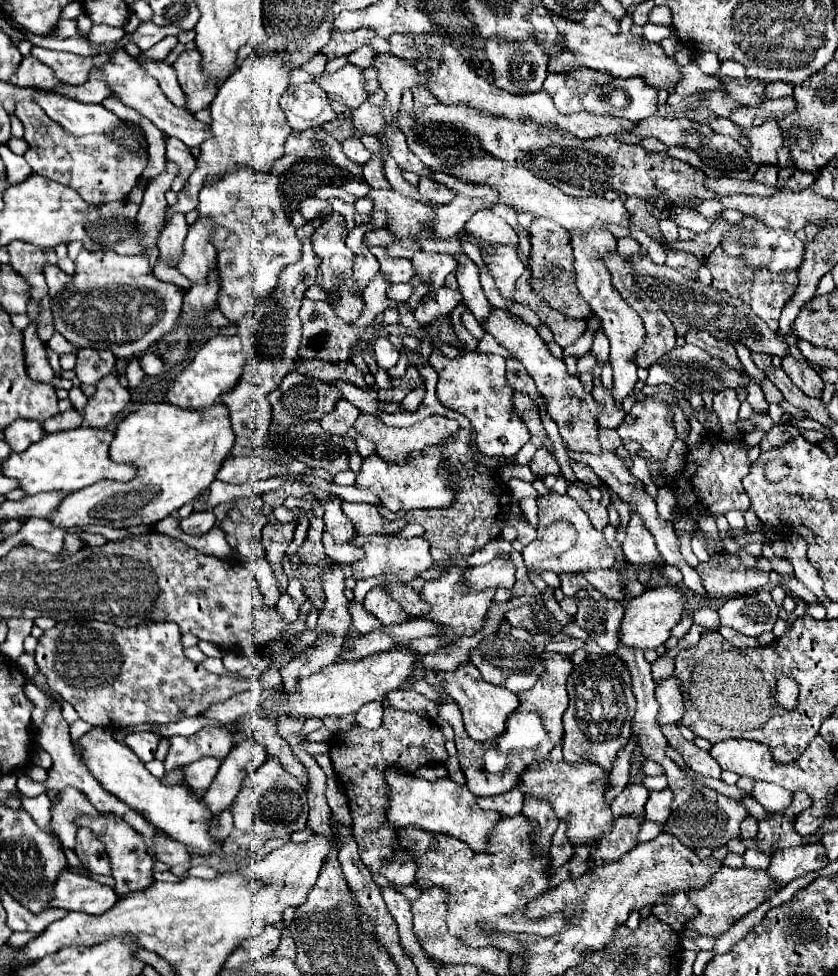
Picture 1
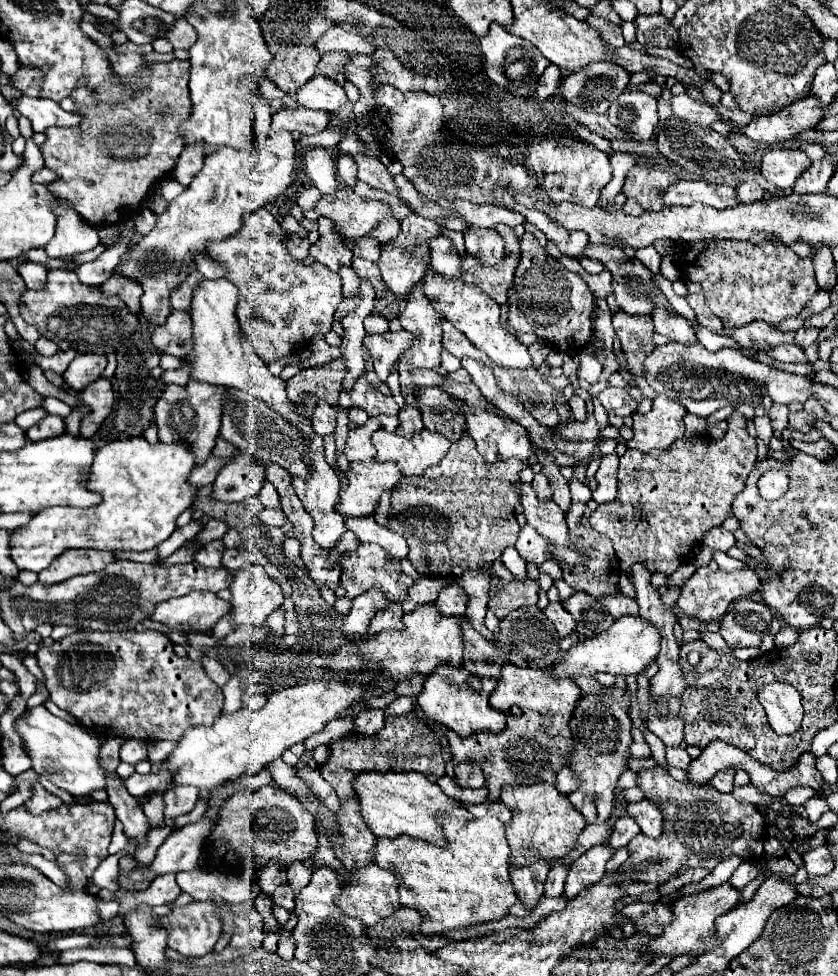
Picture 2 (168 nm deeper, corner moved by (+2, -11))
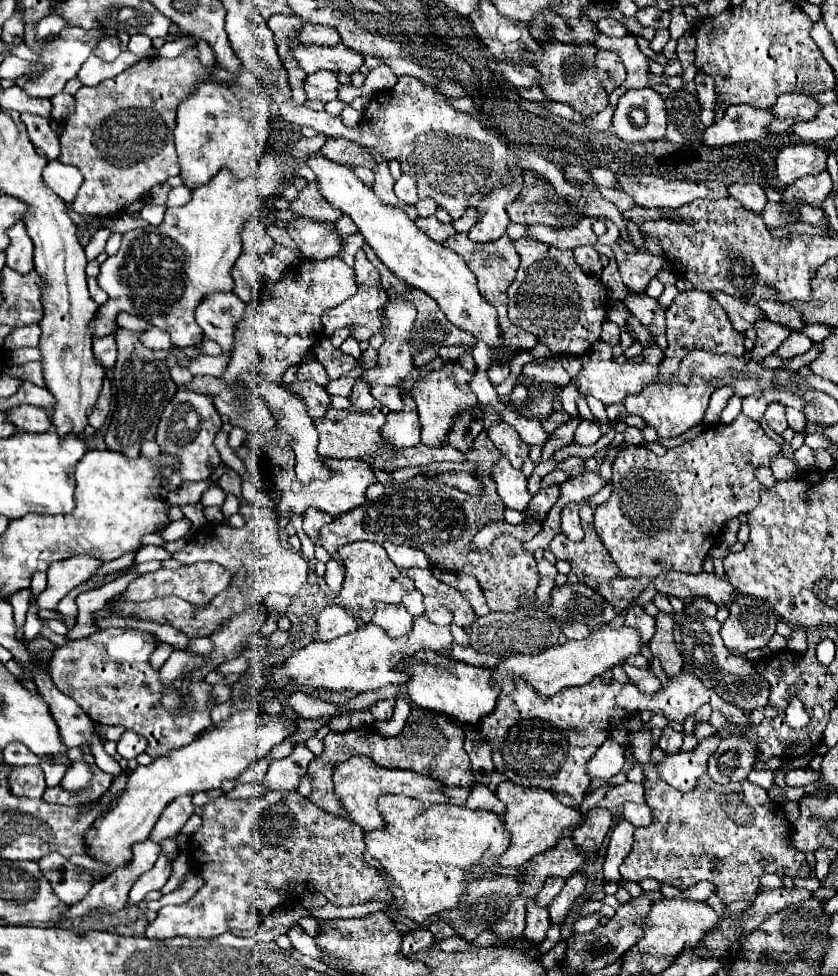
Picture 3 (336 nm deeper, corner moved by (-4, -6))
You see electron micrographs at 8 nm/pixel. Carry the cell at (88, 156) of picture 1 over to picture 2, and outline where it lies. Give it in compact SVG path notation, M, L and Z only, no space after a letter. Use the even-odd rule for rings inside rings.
M173 60L167 64L149 64L151 74L143 74L141 82L121 78L121 84L131 88L135 94L131 100L109 106L97 102L89 92L89 88L75 88L71 98L85 108L83 124L75 128L47 128L45 130L45 144L41 146L41 154L45 166L57 174L57 180L47 184L49 192L55 194L59 200L71 204L75 212L93 226L113 224L123 220L121 214L135 214L143 200L147 198L151 184L167 176L173 170L181 150L185 148L183 136L179 136L179 124L191 116L191 98L189 98L189 62L187 60Z

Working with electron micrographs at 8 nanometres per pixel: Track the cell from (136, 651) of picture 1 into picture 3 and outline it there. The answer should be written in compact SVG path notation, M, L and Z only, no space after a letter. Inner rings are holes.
M103 629L97 635L87 639L69 641L63 647L57 647L51 661L53 683L89 715L99 725L121 725L137 735L147 739L147 755L153 759L169 755L177 747L189 745L201 731L211 725L209 711L211 703L211 685L205 681L193 683L189 677L177 679L175 685L181 691L181 701L187 707L193 707L189 715L185 711L179 717L171 717L159 703L161 691L165 687L159 683L159 671L153 671L149 665L149 655L157 649L157 639L151 633L135 629Z

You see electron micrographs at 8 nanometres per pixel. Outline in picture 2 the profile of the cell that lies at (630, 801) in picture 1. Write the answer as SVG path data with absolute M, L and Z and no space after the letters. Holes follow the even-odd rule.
M625 814L625 816L617 818L613 832L609 836L609 846L613 846L615 850L621 846L627 846L639 832L641 832L639 824L635 824L635 820L631 820L631 816Z

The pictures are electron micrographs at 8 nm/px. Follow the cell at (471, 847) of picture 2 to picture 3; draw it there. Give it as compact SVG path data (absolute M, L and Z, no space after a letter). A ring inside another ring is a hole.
M381 795L377 799L377 807L381 811L385 827L365 833L363 859L365 863L369 863L369 867L381 867L383 875L389 877L389 893L393 893L393 897L399 901L399 915L415 923L421 923L423 919L437 915L443 909L455 909L457 897L463 895L471 874L478 874L478 878L493 877L490 865L509 847L509 833L505 831L501 817L491 811L475 811L447 803L423 805L421 801L403 795Z

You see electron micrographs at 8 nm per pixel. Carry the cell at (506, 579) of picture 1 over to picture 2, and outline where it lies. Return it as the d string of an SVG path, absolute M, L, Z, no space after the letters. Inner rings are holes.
M453 582L451 586L447 586L439 592L435 606L445 616L463 616L467 610L467 600L469 600L469 596L465 594L465 590Z

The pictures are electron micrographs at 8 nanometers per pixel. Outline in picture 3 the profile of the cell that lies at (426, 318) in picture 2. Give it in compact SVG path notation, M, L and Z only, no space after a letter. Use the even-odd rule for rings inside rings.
M446 363L441 369L431 372L425 379L415 381L413 385L413 399L417 401L419 409L419 421L421 421L421 443L429 447L443 447L447 443L447 435L451 433L451 427L455 419L463 411L471 411L477 405L477 397L473 395L469 383L471 383L476 370L470 372L459 363Z

